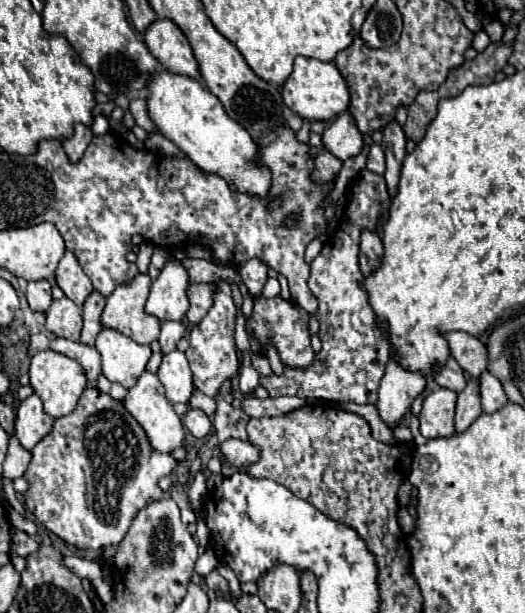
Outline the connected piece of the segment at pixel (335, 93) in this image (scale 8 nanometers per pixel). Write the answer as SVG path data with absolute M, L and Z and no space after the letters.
M303 56L295 58L293 74L283 84L283 100L303 120L329 122L337 114L341 114L341 112L345 112L349 108L347 84L345 84L343 76L341 76L341 72L337 70L337 66L333 62L321 62L321 60L303 58Z

